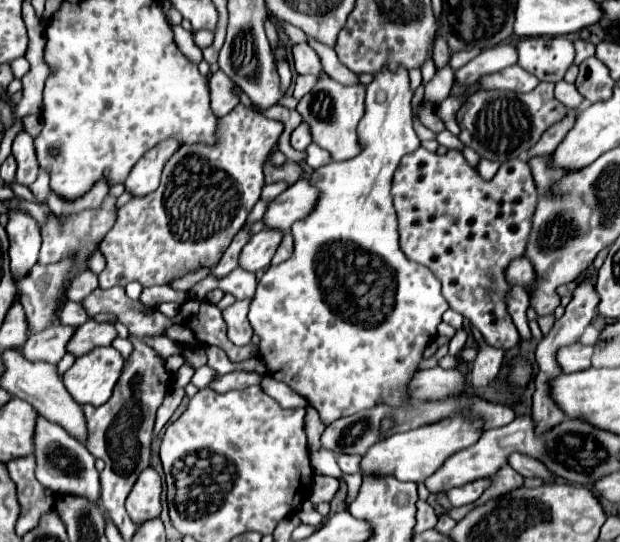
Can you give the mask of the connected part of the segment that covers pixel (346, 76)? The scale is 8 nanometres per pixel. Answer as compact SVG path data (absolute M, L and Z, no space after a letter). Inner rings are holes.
M308 37L308 45L310 45L312 49L316 49L320 61L322 61L322 69L324 69L332 79L336 79L336 81L340 81L340 83L358 83L358 75L356 75L356 73L352 75L352 73L338 61L338 57L336 57L336 53L334 53L332 47L328 47L328 45L324 45L324 43L318 43L318 39L312 39L312 37Z

